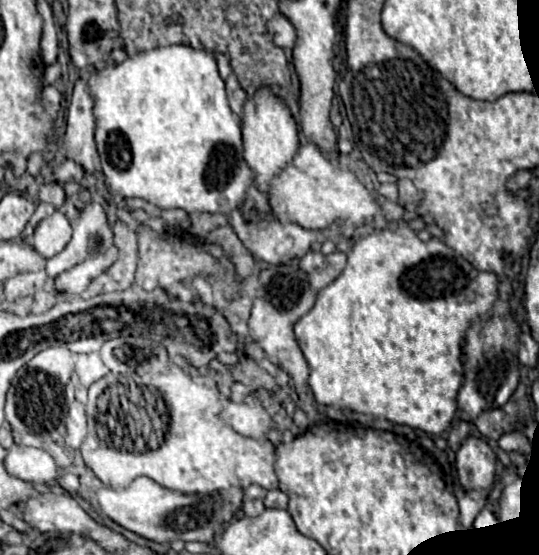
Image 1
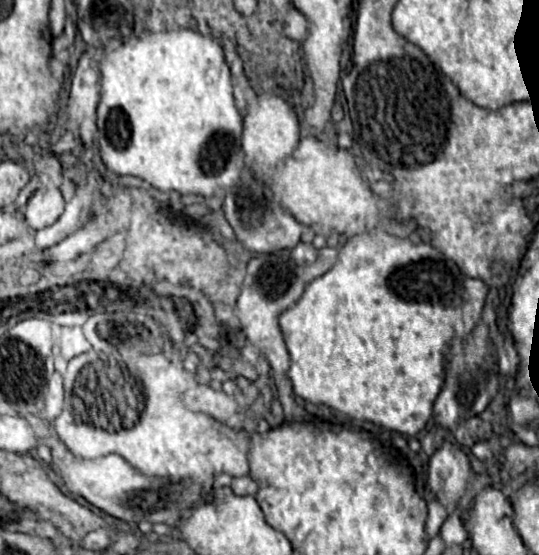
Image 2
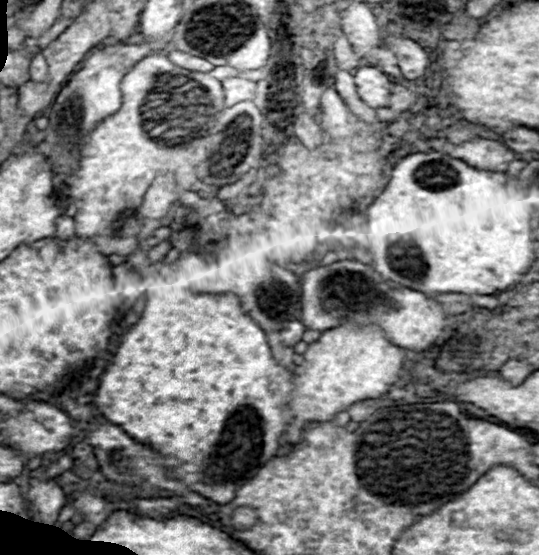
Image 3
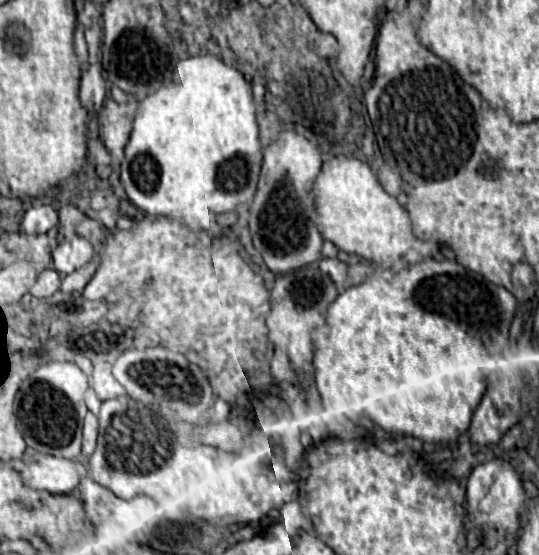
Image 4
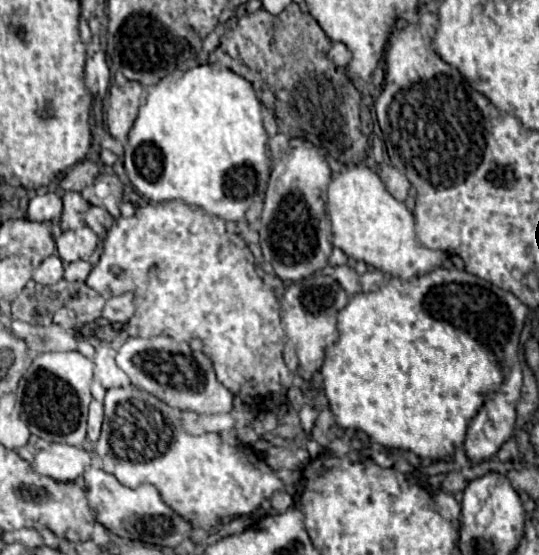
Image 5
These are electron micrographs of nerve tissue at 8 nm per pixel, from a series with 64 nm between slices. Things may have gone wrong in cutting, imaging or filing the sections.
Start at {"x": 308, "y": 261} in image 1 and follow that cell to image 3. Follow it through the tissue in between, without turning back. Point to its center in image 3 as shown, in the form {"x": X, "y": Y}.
{"x": 291, "y": 333}

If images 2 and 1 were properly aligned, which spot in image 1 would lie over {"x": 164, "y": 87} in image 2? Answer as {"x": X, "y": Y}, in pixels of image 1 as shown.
{"x": 161, "y": 107}

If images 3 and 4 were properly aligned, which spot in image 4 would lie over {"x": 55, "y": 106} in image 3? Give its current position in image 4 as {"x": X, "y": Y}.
{"x": 175, "y": 551}

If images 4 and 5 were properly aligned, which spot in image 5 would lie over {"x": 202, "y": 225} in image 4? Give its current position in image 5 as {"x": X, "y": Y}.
{"x": 206, "y": 212}

